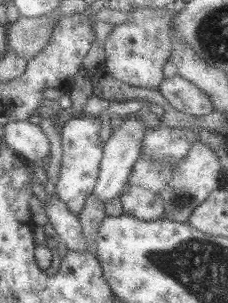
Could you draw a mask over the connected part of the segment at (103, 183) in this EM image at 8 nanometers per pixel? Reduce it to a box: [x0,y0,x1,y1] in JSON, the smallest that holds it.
[94,112,148,204]

